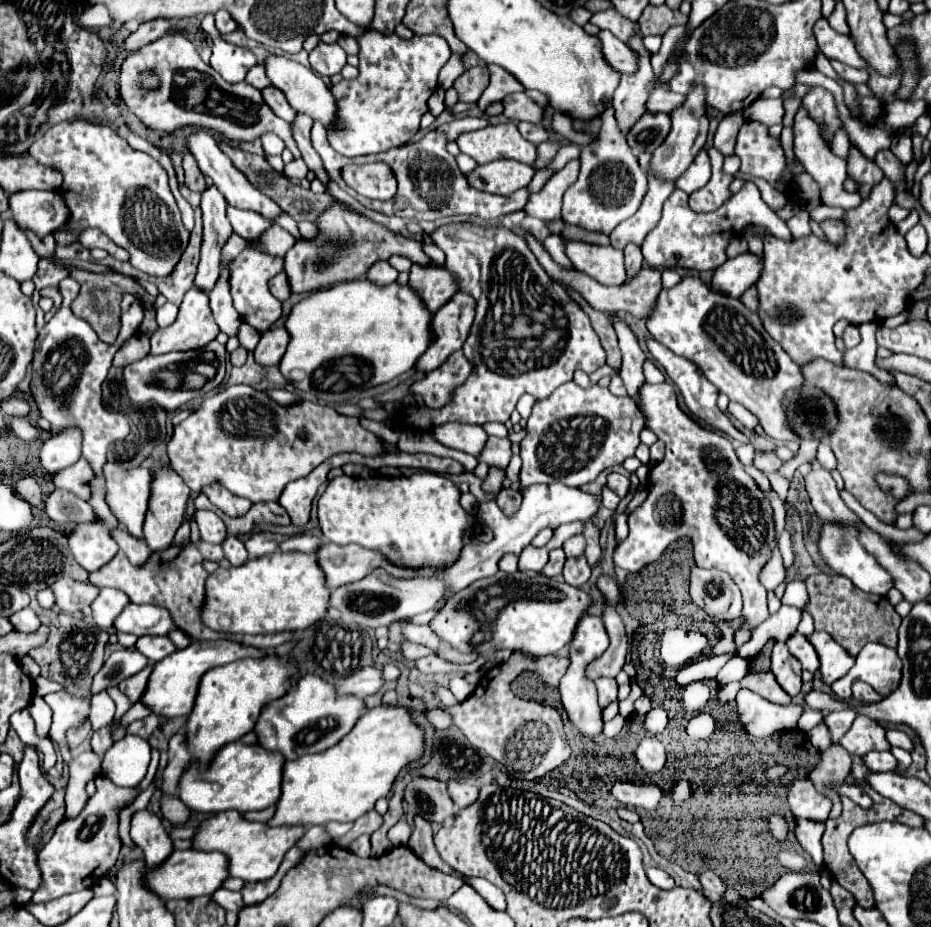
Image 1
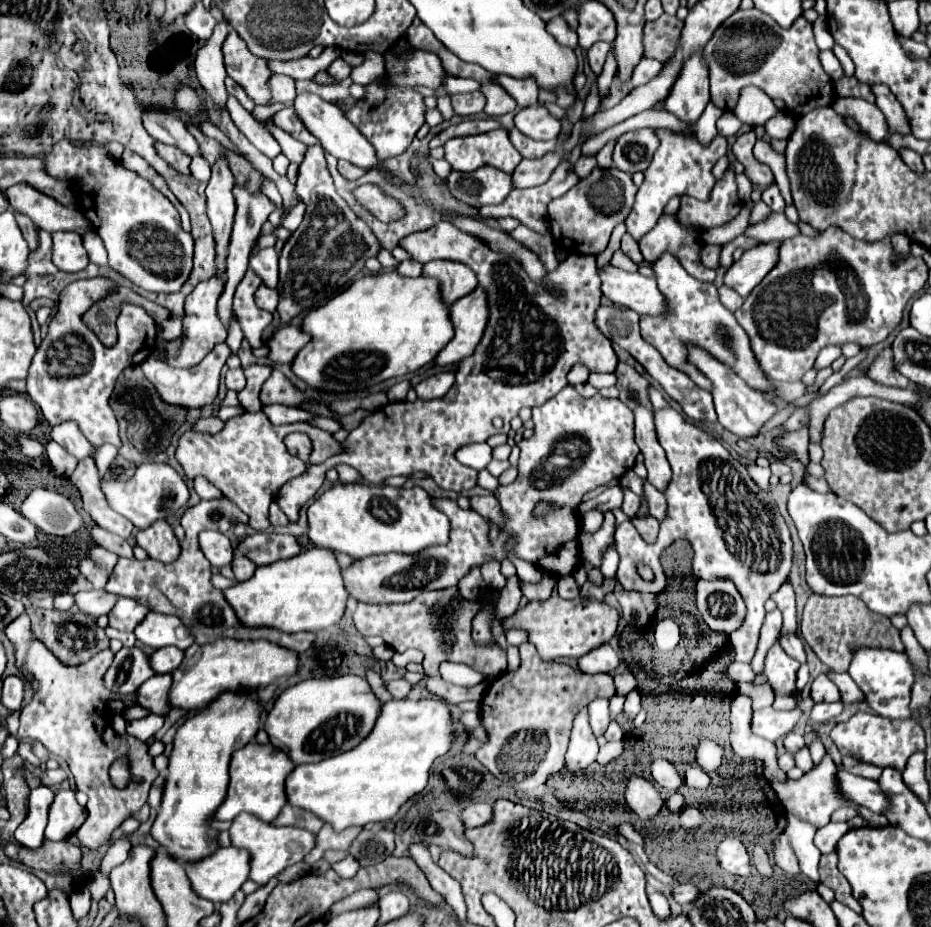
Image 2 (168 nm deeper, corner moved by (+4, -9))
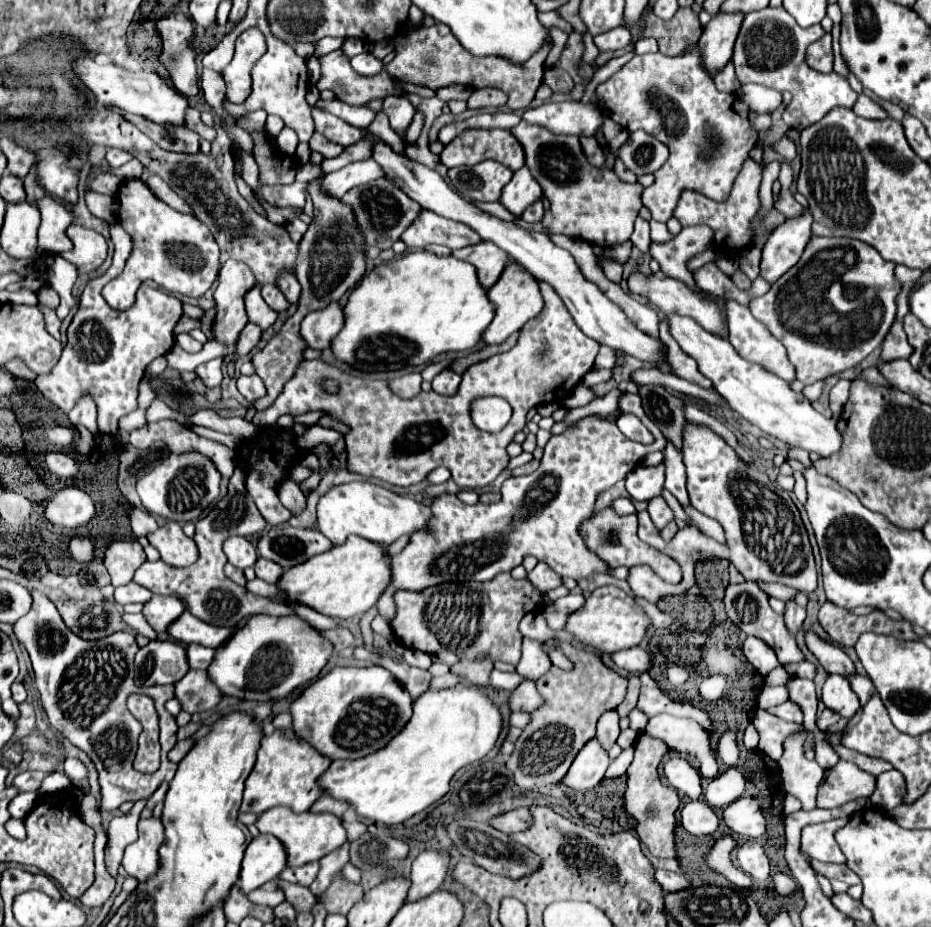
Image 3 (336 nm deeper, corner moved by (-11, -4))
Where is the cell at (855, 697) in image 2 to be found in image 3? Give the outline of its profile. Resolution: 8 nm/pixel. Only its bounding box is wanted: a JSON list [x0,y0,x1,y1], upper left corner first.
[805,631,855,675]

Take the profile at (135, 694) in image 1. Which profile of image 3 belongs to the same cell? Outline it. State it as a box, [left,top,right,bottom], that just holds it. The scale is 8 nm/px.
[175,669,223,713]

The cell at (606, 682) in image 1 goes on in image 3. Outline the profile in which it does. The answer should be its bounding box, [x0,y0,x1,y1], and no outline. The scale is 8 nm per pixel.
[595,711,619,749]

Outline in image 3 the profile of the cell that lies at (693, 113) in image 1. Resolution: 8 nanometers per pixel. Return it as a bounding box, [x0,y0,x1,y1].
[699,13,743,75]

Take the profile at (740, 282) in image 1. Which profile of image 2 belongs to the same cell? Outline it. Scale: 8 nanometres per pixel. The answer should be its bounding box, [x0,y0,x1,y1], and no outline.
[724,242,780,298]

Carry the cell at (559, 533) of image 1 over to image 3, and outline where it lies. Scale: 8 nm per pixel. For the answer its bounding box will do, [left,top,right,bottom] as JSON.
[611,497,637,515]

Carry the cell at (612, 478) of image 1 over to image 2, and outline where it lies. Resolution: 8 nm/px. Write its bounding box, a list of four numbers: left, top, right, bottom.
[622,488,640,518]

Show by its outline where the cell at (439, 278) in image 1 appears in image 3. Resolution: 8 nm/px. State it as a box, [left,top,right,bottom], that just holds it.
[453,241,513,289]

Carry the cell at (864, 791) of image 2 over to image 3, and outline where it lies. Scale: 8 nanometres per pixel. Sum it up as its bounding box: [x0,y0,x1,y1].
[817,761,875,809]

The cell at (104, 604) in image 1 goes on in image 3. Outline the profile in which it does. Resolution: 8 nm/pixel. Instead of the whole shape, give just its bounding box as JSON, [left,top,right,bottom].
[143,595,185,633]

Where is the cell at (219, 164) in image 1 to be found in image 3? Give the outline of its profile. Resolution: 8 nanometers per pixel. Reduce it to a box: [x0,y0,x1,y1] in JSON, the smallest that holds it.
[73,57,189,125]

